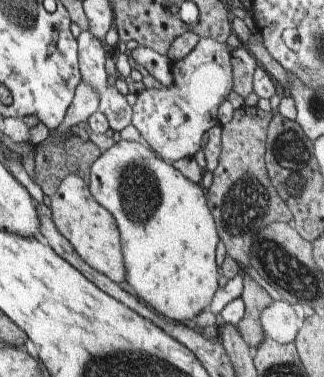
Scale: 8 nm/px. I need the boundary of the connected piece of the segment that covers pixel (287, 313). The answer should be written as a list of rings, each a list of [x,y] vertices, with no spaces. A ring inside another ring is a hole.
[[[282,299],[265,307],[260,319],[265,335],[281,344],[294,342],[304,323],[298,318],[294,305]]]

